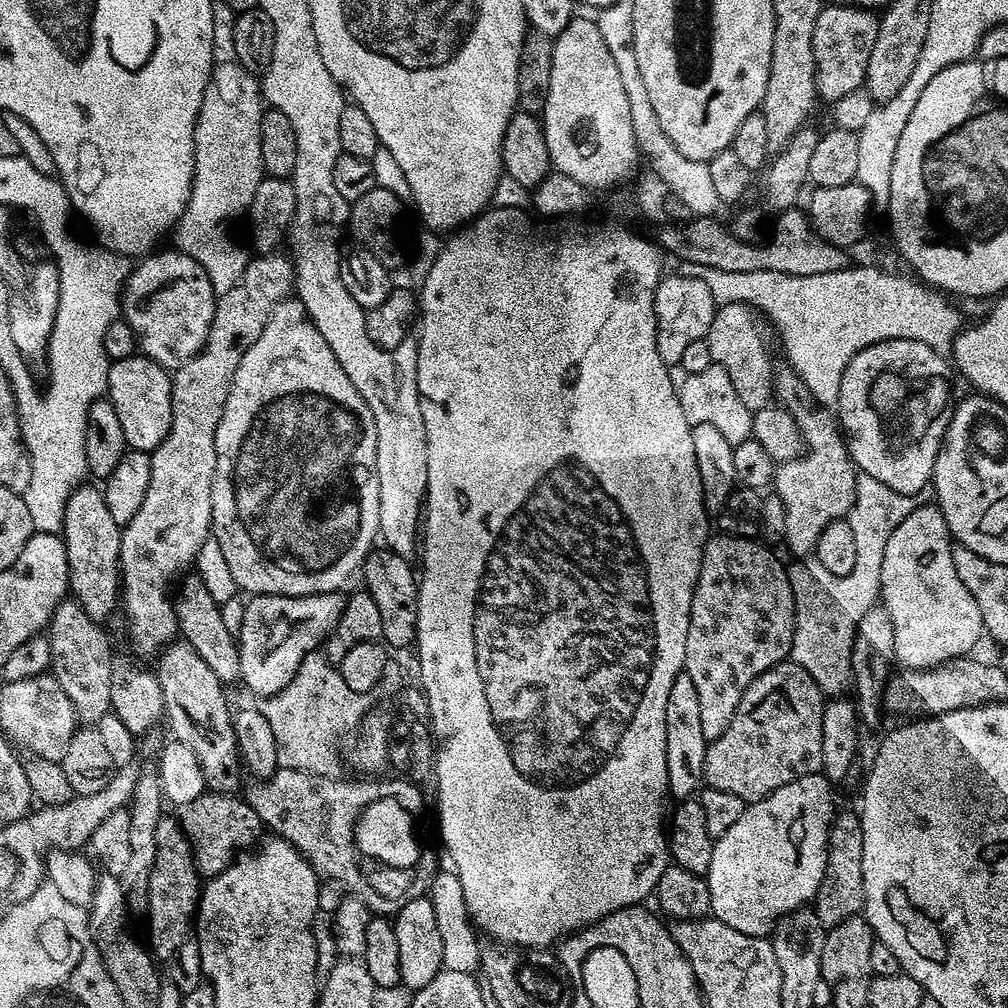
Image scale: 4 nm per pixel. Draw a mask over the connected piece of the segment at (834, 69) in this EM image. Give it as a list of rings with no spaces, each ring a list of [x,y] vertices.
[[[847,2],[821,7],[818,22],[814,22],[814,66],[816,94],[822,101],[834,102],[846,98],[854,90],[864,88],[866,66],[880,33],[880,16],[867,8],[852,8]]]

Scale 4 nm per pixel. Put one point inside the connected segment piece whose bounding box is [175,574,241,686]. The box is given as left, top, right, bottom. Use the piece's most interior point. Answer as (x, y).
(199, 617)

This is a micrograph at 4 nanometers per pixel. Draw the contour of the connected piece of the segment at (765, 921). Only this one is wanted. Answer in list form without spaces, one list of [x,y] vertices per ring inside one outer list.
[[[815,772],[799,776],[786,786],[778,786],[769,796],[753,800],[740,817],[729,824],[727,830],[715,837],[710,858],[710,870],[706,877],[710,890],[710,912],[715,919],[742,930],[742,934],[767,937],[776,927],[776,921],[815,901],[816,891],[824,877],[827,860],[832,812],[832,788],[827,776]]]

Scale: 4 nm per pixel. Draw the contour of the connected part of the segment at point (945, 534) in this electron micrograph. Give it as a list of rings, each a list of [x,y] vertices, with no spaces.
[[[932,502],[916,507],[898,524],[894,534],[890,534],[890,542],[886,542],[886,554],[882,554],[879,599],[892,623],[892,655],[895,663],[900,663],[901,669],[937,668],[948,660],[967,657],[980,636],[985,635],[978,602],[974,602],[974,594],[970,594],[970,590],[962,586],[962,578],[958,578],[952,557],[953,547],[954,541],[946,526],[946,518]]]

